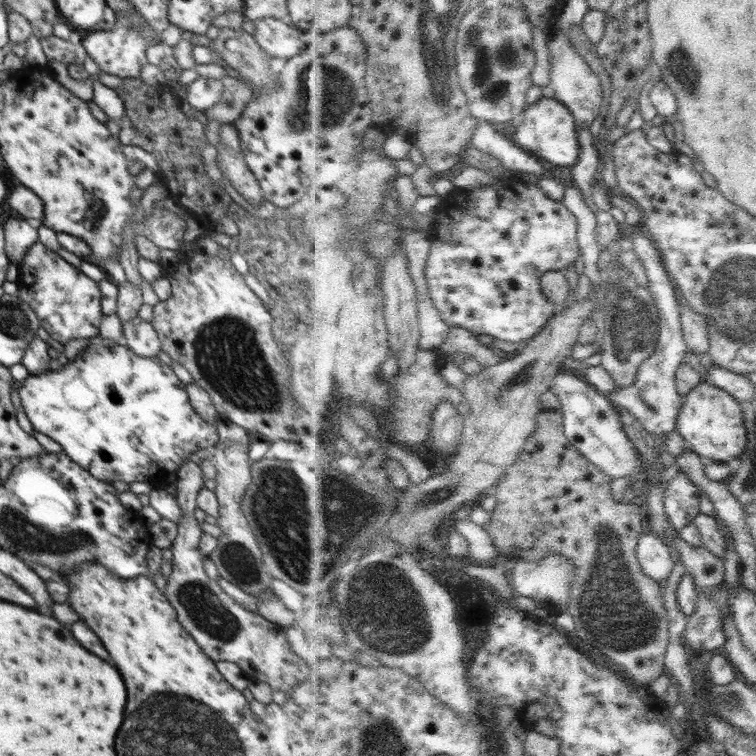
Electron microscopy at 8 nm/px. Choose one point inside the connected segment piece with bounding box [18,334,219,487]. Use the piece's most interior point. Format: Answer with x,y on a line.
121,416

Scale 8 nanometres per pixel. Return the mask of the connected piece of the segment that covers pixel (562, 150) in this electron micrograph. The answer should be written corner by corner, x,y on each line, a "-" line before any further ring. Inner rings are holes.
546,97
525,110
525,117
517,127
516,141
543,160
554,165
573,168
581,160
581,139
577,119
564,101
557,97

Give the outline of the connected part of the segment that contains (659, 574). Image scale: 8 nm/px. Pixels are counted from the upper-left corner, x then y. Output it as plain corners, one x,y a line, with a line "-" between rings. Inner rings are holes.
651,529
642,535
639,559
645,571
660,582
668,580
677,566
670,544

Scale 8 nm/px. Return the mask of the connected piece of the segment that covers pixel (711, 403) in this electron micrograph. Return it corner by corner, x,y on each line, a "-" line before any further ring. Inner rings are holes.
703,382
687,397
679,416
678,429
698,454
728,463
740,458
748,448
750,435
745,415
743,404
734,394

